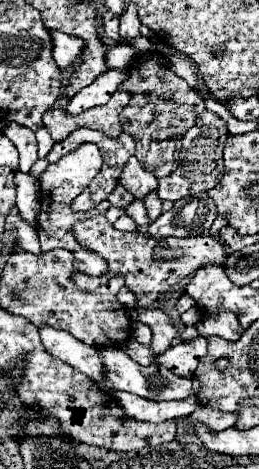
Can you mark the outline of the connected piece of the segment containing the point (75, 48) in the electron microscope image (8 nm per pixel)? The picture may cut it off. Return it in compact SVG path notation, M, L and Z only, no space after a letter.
M50 31L50 37L54 39L54 51L52 51L52 55L54 55L54 61L58 63L58 67L60 69L70 67L80 57L84 41L80 41L74 35L60 33L60 31Z

